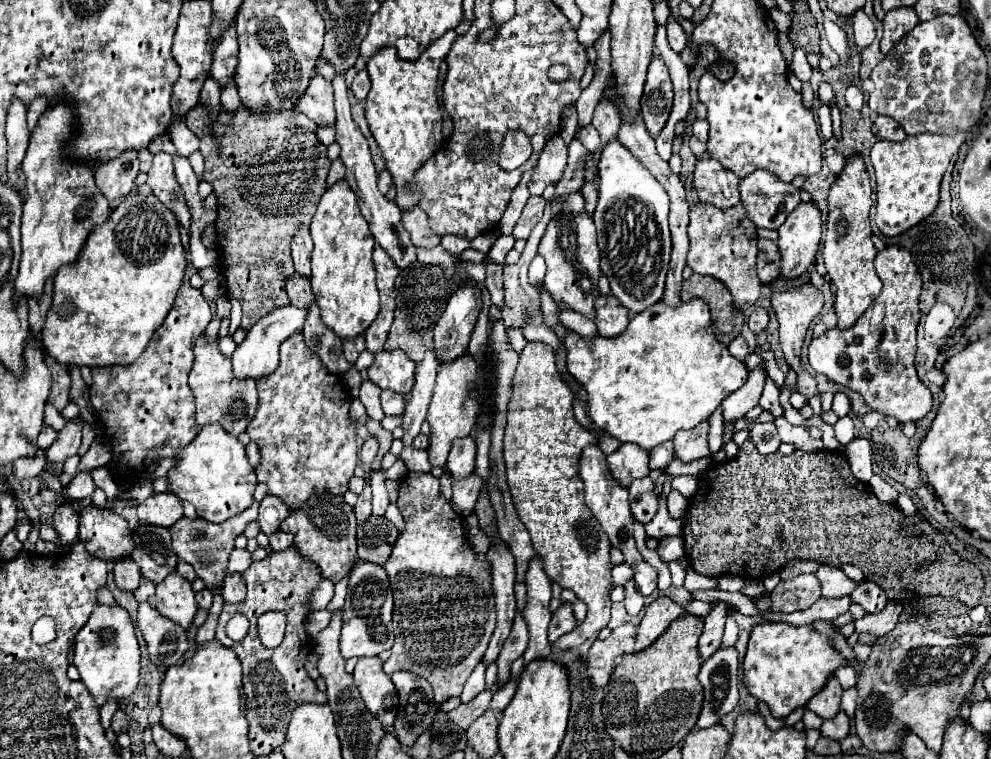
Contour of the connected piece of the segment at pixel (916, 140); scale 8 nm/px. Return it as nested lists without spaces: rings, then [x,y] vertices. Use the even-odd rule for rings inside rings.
[[[965,132],[955,136],[941,134],[915,134],[903,142],[879,140],[871,148],[871,162],[877,174],[877,206],[875,224],[885,236],[897,236],[923,218],[927,218],[939,202],[939,184],[951,162],[965,142]]]

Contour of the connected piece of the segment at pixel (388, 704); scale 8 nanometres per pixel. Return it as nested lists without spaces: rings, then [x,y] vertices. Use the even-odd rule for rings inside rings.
[[[359,658],[353,678],[367,710],[385,728],[393,726],[399,700],[391,678],[383,672],[383,662],[379,658]]]

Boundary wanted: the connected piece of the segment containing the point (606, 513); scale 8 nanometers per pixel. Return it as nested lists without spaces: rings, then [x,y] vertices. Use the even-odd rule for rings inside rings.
[[[587,446],[583,450],[581,460],[579,460],[579,478],[585,482],[585,504],[587,504],[587,508],[593,512],[593,516],[597,518],[601,528],[607,532],[611,546],[619,548],[625,556],[625,562],[629,566],[633,566],[633,572],[635,572],[633,578],[635,578],[641,594],[649,596],[657,588],[657,570],[641,558],[639,550],[635,546],[633,516],[631,516],[631,510],[629,510],[629,492],[627,492],[627,488],[623,488],[621,484],[617,484],[613,480],[613,476],[609,474],[609,470],[605,466],[605,454],[597,446]]]

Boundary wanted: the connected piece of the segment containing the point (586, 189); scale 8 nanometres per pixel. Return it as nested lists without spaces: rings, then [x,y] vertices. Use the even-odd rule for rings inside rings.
[[[585,182],[585,184],[581,186],[581,196],[585,198],[585,210],[587,210],[587,214],[591,216],[591,212],[595,210],[595,200],[597,200],[595,182]]]

